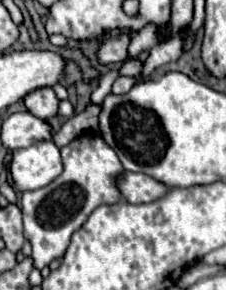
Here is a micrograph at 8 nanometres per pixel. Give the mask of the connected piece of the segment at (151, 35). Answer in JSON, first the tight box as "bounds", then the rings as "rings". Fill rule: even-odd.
{"bounds":[129,25,163,57],"rings":[[[147,25],[143,31],[139,31],[135,37],[133,37],[133,41],[131,41],[131,45],[129,45],[129,57],[139,57],[143,51],[147,51],[147,49],[151,49],[153,45],[157,45],[159,41],[163,41],[163,37],[157,33],[157,27],[155,25]]]}

